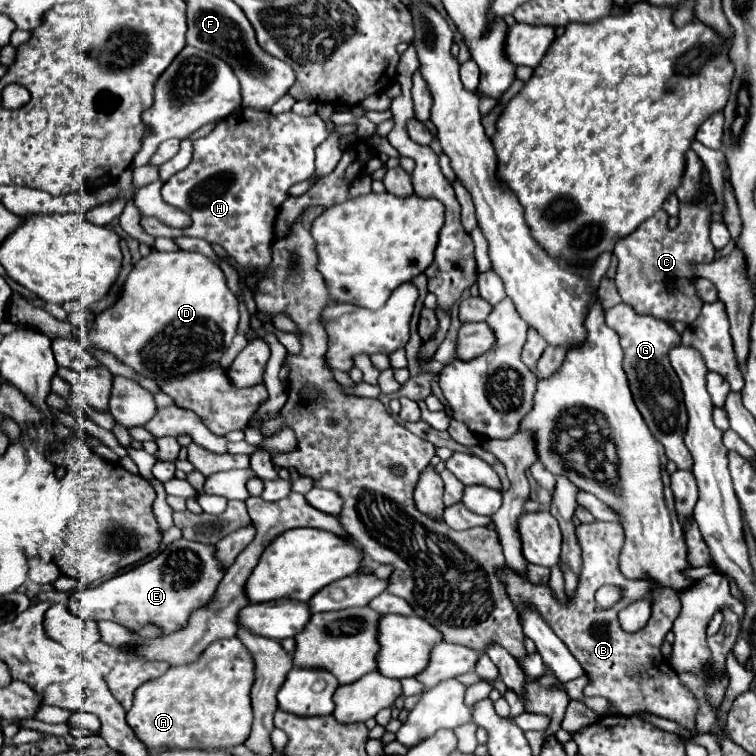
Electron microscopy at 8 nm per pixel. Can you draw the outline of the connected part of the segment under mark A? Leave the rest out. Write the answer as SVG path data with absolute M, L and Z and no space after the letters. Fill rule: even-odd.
M220 639L200 655L196 663L188 663L184 667L170 667L160 679L152 679L152 683L144 683L144 687L136 689L134 705L128 711L128 725L134 729L138 739L144 741L148 749L222 749L234 747L248 739L252 727L252 705L250 691L254 683L254 659L248 655L248 649L240 643L240 639Z

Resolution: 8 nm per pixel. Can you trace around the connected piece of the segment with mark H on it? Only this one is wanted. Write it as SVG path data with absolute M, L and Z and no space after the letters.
M240 107L226 119L218 121L210 135L194 141L192 161L186 169L170 177L162 187L162 199L174 207L180 207L192 217L188 229L172 229L158 219L148 219L142 223L144 231L152 237L200 237L208 243L222 245L228 255L246 271L248 289L254 291L258 281L266 275L268 263L272 261L272 243L276 235L272 231L276 221L276 211L280 211L284 199L288 199L288 189L314 173L314 149L328 137L324 121L318 115L300 117L296 113L272 115L270 111L256 111L250 107Z

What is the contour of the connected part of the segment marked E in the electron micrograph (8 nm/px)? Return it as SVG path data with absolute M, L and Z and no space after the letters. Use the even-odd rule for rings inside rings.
M182 537L178 541L172 541L170 547L160 551L148 563L142 563L126 573L114 575L98 587L76 591L70 597L68 607L74 615L86 621L108 619L122 623L130 631L138 631L146 623L156 623L164 631L174 633L180 627L184 627L190 611L210 601L210 597L216 591L216 585L224 577L222 569L214 559L214 551L216 549L212 545L202 545Z

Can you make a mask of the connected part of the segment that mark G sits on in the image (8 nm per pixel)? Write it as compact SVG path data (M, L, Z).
M620 303L606 311L606 323L620 337L620 345L624 351L624 371L628 375L634 403L640 409L646 425L650 427L652 435L664 445L666 457L674 461L678 469L692 469L692 455L684 445L688 413L684 407L680 381L676 379L676 373L668 359L668 351L680 345L680 335L670 323L654 317L640 317L626 303Z

